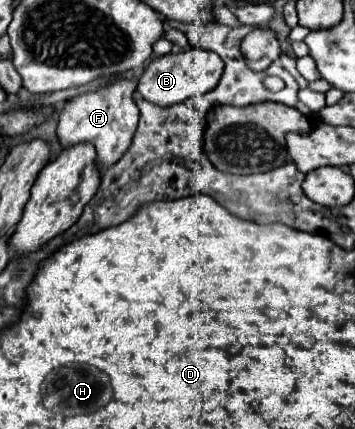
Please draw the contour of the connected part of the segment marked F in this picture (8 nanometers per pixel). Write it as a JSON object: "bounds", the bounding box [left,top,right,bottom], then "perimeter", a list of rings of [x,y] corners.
{"bounds":[58,76,138,168],"perimeter":[[[108,76],[108,84],[70,98],[60,110],[58,138],[62,146],[92,142],[98,152],[98,158],[96,158],[98,168],[106,168],[118,162],[124,156],[124,152],[130,148],[134,132],[138,128],[138,106],[132,98],[136,84],[138,84],[136,78]]]}

